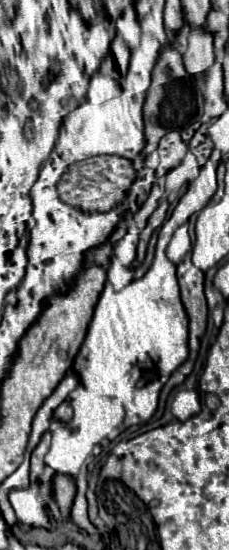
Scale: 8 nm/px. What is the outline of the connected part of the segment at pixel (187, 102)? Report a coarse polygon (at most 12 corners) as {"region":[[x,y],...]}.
{"region":[[175,47],[159,53],[143,103],[145,149],[203,115]]}

